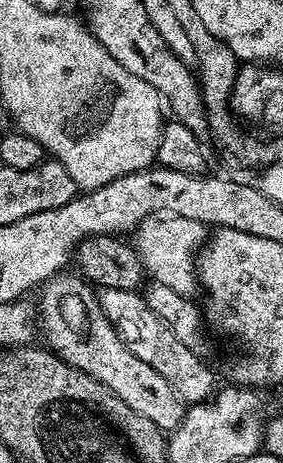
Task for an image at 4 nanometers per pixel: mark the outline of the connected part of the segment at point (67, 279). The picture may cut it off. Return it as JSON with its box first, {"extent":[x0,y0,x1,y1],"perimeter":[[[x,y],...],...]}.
{"extent":[39,270,187,430],"perimeter":[[[62,270],[44,281],[41,290],[39,328],[40,331],[45,331],[44,343],[57,353],[60,360],[65,360],[72,368],[83,370],[88,376],[107,386],[107,390],[111,390],[123,402],[127,402],[131,410],[143,414],[143,418],[151,418],[157,428],[174,430],[180,425],[187,409],[185,401],[177,397],[175,390],[171,390],[163,374],[147,366],[147,362],[139,362],[139,358],[135,358],[135,354],[131,354],[131,350],[125,348],[123,341],[117,337],[117,331],[113,329],[113,323],[103,314],[98,293],[89,281],[77,274],[72,276],[69,270]]]}

